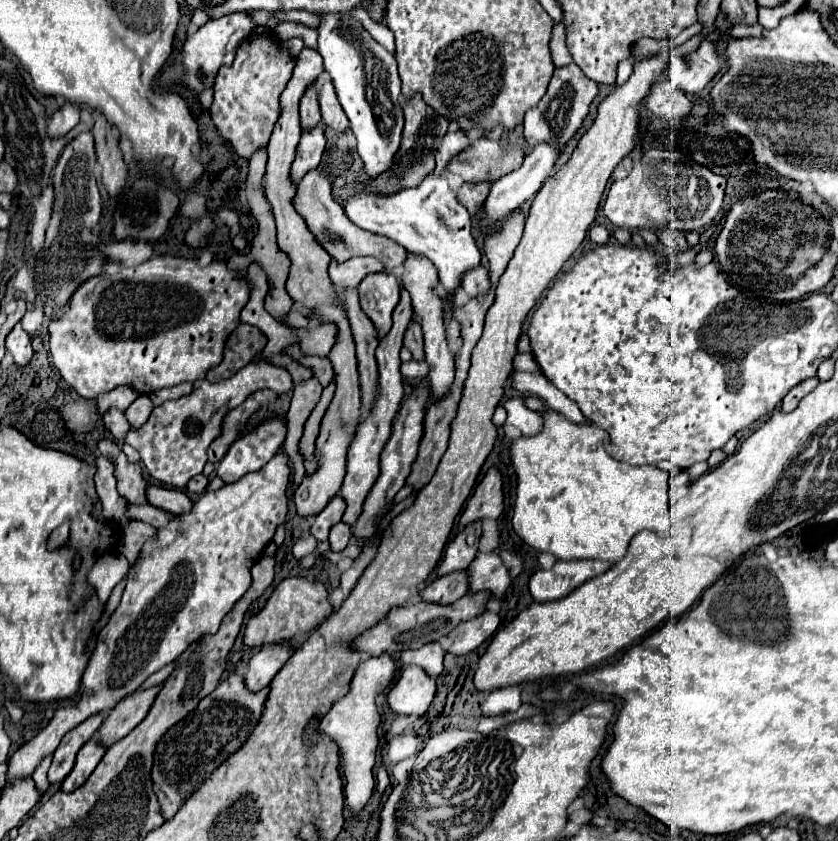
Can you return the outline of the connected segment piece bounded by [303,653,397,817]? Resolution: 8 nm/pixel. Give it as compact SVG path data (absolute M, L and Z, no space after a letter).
M379 655L379 657L369 657L361 661L351 677L349 683L349 693L341 697L339 701L333 703L333 707L319 719L311 719L309 725L305 727L305 739L313 739L313 735L319 731L323 735L329 735L337 747L339 747L339 757L341 757L341 773L345 779L345 799L347 805L351 807L353 817L359 815L359 811L367 805L373 789L375 789L375 779L371 775L371 769L375 765L377 757L377 747L379 747L379 725L381 725L381 713L377 709L377 697L387 691L395 679L397 673L397 661L391 655Z

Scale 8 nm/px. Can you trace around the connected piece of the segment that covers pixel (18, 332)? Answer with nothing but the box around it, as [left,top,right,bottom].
[7,323,33,365]

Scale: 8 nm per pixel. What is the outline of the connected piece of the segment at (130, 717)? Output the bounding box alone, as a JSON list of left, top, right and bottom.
[97,685,161,747]

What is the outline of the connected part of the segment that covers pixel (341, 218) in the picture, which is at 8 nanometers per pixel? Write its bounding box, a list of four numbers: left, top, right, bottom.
[295,169,409,275]

